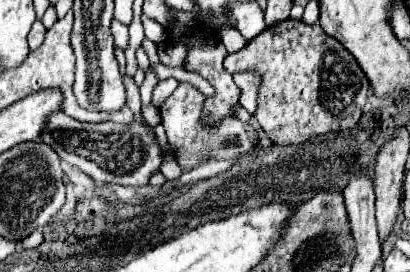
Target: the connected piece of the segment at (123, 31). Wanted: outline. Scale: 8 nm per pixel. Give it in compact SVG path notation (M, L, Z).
M113 19L110 30L114 38L115 46L125 50L129 41L128 27Z

